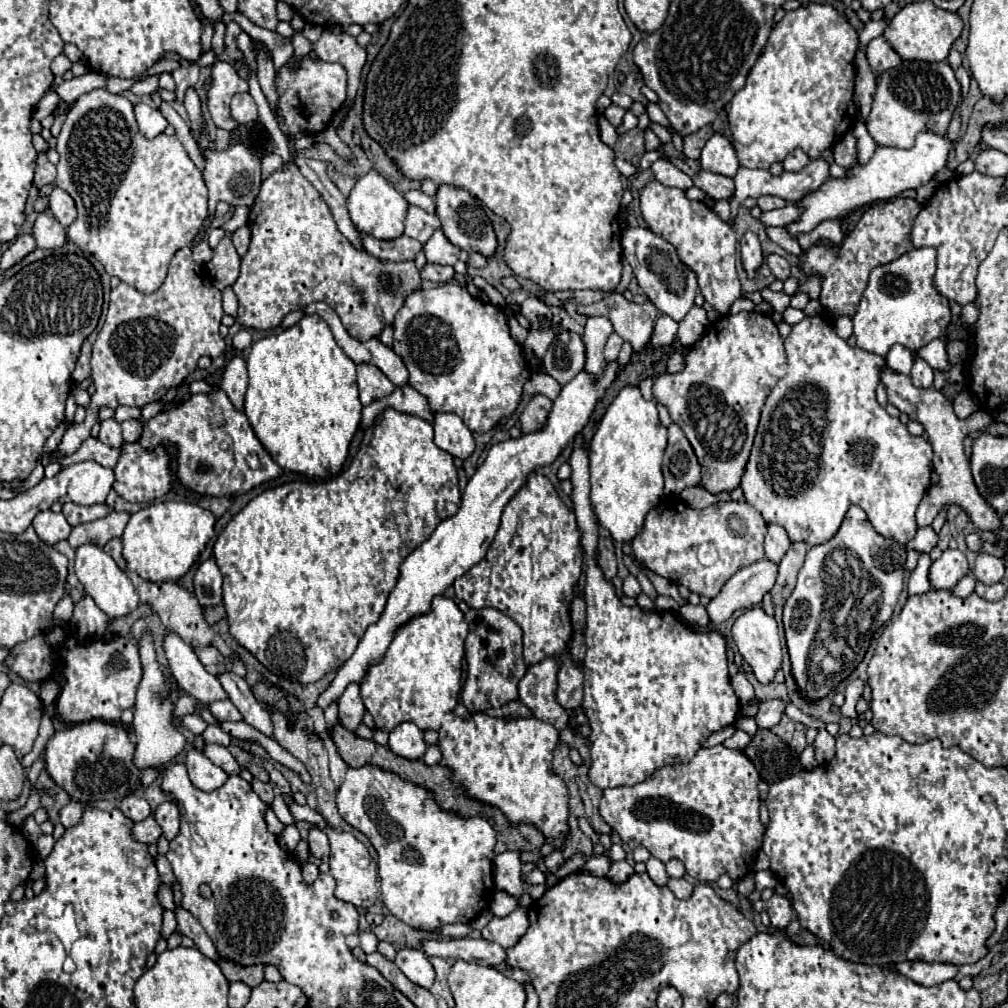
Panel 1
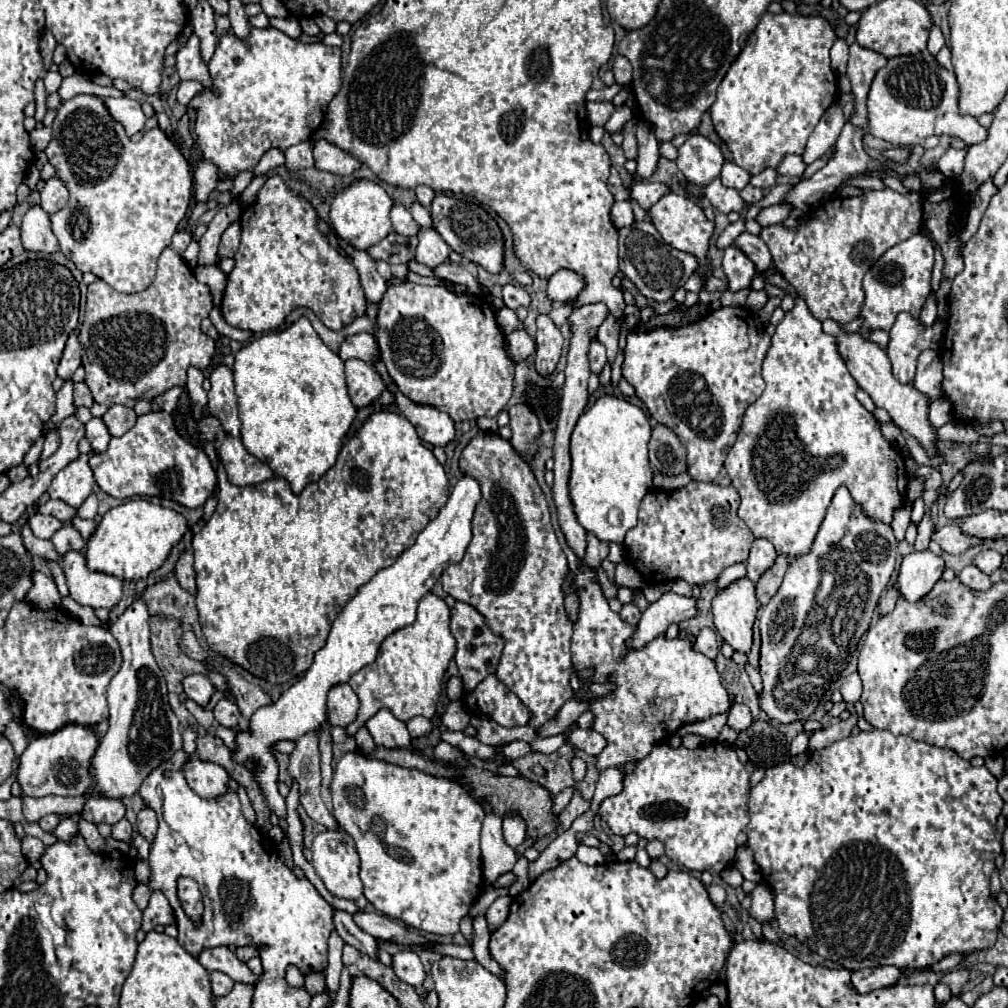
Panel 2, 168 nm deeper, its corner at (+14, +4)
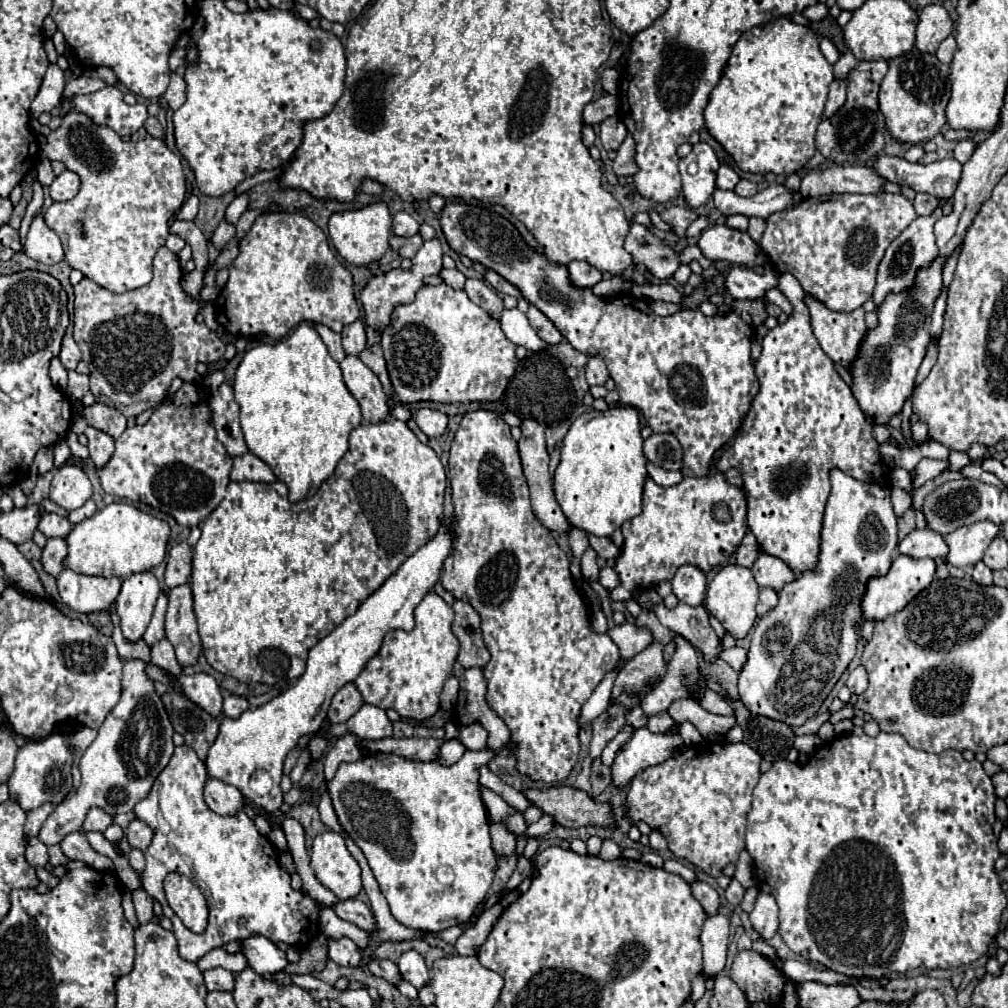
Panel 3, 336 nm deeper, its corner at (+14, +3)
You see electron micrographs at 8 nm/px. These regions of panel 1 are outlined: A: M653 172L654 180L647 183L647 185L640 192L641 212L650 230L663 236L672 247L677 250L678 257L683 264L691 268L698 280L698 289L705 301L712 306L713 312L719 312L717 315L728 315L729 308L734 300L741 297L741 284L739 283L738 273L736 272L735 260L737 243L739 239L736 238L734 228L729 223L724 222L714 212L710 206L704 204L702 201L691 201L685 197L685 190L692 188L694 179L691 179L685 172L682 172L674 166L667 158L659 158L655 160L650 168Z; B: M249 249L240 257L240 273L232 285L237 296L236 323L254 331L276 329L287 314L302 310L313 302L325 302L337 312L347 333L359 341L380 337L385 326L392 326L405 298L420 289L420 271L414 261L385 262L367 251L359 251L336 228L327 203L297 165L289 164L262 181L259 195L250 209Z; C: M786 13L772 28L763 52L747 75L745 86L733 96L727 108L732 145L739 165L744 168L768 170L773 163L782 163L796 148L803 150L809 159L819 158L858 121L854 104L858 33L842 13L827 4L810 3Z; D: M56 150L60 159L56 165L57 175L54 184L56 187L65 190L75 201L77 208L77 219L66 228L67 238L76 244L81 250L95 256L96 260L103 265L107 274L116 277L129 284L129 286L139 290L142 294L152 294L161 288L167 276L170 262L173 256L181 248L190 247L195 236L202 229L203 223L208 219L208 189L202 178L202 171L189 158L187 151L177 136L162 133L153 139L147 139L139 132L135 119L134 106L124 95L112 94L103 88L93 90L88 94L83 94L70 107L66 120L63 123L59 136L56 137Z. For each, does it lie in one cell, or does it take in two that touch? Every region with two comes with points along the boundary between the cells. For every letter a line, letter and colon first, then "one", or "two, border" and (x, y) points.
A: two, border (654, 180), (656, 179), (667, 186), (678, 187), (684, 191)
B: one
C: one
D: one

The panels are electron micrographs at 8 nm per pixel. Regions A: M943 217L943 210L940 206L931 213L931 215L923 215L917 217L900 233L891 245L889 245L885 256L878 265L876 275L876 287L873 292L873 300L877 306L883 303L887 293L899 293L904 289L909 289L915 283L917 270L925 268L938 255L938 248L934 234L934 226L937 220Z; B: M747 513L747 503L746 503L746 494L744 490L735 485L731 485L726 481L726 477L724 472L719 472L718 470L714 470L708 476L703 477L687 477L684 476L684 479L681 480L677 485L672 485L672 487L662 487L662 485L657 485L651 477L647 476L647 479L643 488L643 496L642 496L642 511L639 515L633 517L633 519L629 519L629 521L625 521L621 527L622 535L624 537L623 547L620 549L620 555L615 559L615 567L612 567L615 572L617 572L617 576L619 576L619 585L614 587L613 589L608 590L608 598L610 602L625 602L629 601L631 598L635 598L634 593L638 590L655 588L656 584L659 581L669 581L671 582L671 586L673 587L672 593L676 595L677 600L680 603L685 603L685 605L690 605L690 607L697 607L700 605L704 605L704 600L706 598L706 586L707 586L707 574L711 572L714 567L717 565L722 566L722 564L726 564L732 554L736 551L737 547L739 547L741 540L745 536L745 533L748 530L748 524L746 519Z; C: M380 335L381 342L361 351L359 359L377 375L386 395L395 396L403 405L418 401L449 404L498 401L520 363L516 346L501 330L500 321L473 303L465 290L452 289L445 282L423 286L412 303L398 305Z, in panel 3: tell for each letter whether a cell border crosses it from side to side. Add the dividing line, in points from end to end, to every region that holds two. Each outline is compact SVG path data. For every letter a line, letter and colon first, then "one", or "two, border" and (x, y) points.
A: one
B: two, border (707, 573), (692, 563), (685, 563), (674, 572), (670, 580)
C: two, border (379, 343), (386, 369), (394, 395)

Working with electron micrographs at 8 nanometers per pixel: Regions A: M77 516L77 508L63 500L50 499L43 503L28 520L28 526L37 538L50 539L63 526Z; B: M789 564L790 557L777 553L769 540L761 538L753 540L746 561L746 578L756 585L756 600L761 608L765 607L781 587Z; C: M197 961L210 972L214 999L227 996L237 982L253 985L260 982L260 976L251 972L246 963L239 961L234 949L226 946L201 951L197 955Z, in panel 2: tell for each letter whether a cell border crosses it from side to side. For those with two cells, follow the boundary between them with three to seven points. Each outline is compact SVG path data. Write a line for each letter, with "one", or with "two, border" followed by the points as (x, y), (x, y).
A: two, border (37, 512), (53, 515), (62, 524)
B: two, border (778, 553), (774, 562), (758, 578), (756, 584)
C: two, border (210, 973), (214, 970), (223, 971), (235, 982)

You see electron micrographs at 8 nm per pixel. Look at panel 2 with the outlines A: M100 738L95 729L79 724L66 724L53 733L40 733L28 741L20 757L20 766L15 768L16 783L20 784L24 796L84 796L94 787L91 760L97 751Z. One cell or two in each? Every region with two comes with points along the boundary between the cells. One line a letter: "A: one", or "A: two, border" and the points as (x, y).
A: one

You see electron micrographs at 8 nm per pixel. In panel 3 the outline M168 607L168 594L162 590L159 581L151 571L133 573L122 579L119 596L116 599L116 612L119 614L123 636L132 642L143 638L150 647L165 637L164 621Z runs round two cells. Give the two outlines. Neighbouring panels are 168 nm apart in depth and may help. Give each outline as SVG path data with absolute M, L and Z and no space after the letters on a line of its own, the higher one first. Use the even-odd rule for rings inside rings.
M151 571L133 573L122 579L116 612L119 614L123 636L132 642L143 637L162 588Z
M162 590L159 598L157 598L151 621L149 622L149 625L142 637L145 640L145 643L147 643L150 647L165 637L164 621L167 607L168 594L166 590Z

